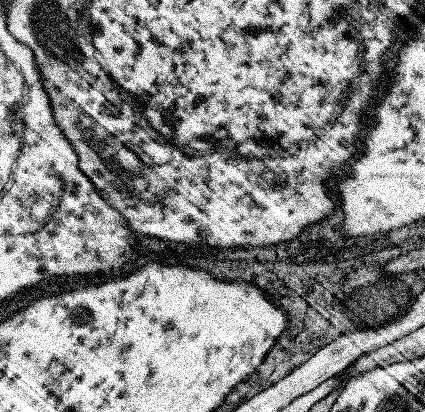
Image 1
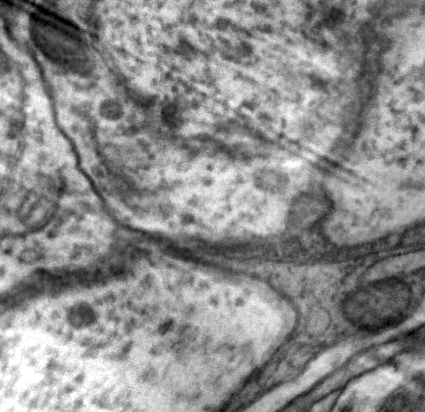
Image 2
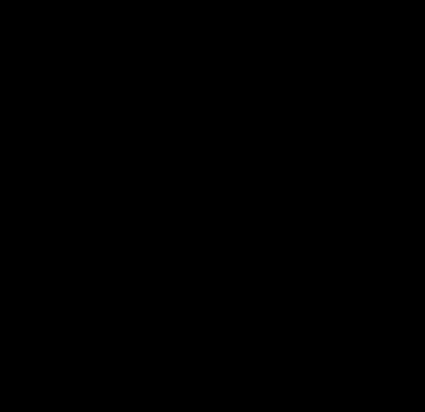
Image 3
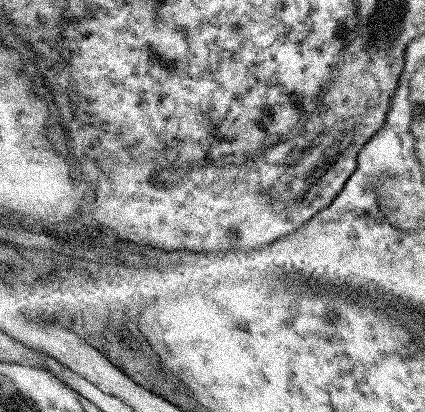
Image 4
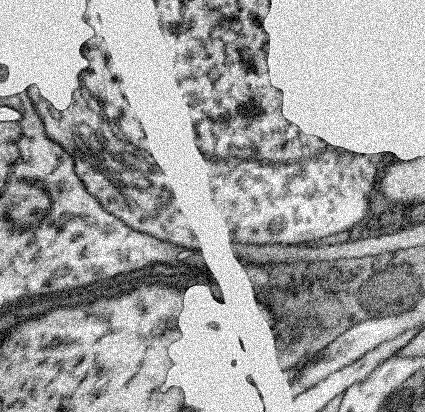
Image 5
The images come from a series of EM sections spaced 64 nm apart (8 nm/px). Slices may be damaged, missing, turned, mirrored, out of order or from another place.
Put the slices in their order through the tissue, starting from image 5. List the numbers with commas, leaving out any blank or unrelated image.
5, 4, 1, 2

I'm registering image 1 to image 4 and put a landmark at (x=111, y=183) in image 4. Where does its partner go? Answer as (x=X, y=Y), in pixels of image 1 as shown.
(x=325, y=183)

